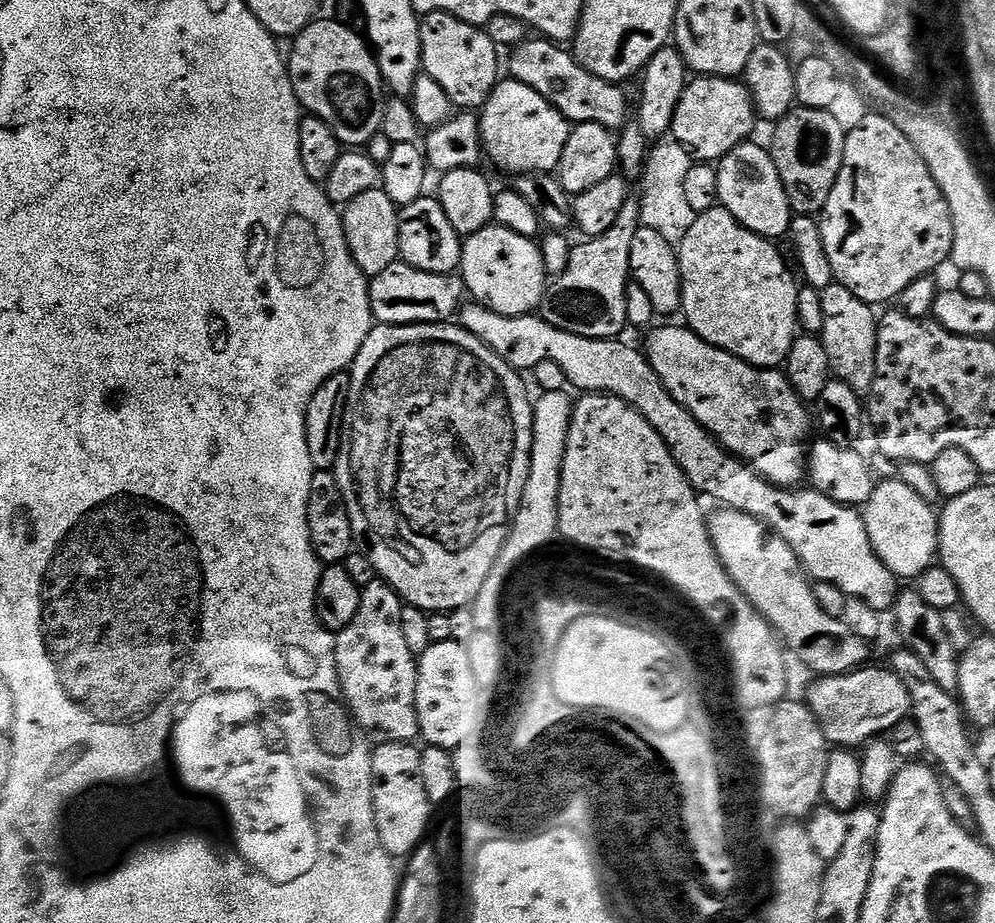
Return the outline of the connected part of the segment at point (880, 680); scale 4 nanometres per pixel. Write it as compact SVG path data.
M872 667L844 672L841 676L820 676L806 693L806 703L820 723L822 734L837 749L859 749L873 738L891 733L898 722L909 719L912 699L906 686L887 667Z

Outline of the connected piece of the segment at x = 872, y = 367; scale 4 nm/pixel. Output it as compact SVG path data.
M838 283L820 292L824 331L822 339L828 367L831 375L850 387L857 394L868 394L872 391L876 373L876 329L878 316L875 316L873 305L862 302L850 290Z

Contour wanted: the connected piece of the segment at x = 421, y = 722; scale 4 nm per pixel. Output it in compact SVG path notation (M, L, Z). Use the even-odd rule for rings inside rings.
M453 638L446 642L431 644L426 654L418 657L416 673L418 674L418 686L416 687L416 705L418 706L418 726L420 736L428 744L436 748L460 748L471 741L476 732L476 724L480 724L480 716L486 711L485 705L480 704L482 691L477 679L474 678L473 669L470 667L469 655L463 643Z

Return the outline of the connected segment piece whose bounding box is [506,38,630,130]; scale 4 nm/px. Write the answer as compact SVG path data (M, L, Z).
M547 38L525 39L511 49L512 57L507 57L506 68L510 71L511 79L530 86L546 102L553 104L563 114L568 123L575 126L578 124L600 124L603 128L619 130L629 123L630 108L628 112L628 100L624 97L623 87L620 84L611 84L609 80L598 78L590 74L576 61L575 55L568 52L567 47L553 42Z

